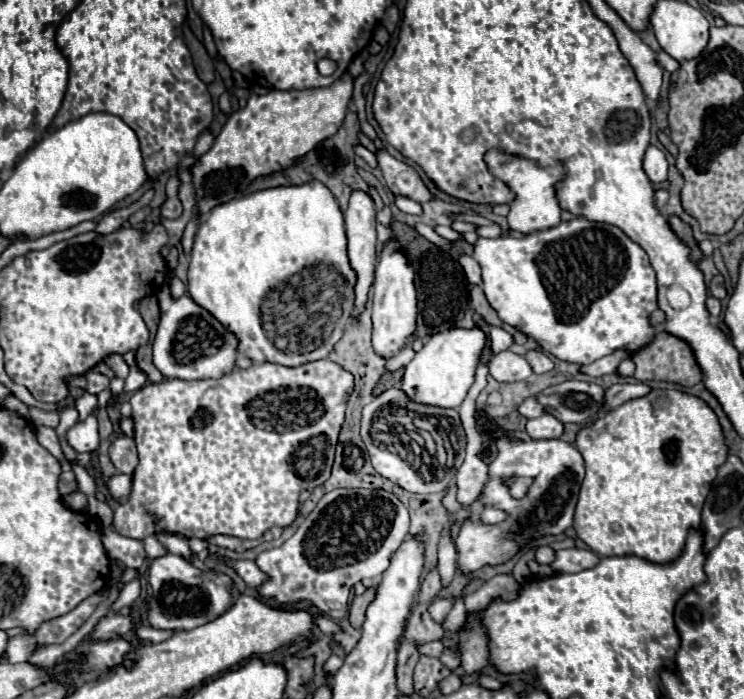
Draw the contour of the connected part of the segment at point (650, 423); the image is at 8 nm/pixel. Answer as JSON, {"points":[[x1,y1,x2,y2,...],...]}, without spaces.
{"points":[[652,389,648,395,630,399,592,425,576,433,578,451,584,457,586,477,574,515,574,529,600,557,638,555,648,561,666,563,676,559,686,543,688,529,700,525,702,505,716,477,718,467,728,457,724,433,710,405,678,389]]}

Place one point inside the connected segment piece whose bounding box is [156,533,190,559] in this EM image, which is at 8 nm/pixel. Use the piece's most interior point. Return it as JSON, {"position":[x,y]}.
{"position":[174,543]}

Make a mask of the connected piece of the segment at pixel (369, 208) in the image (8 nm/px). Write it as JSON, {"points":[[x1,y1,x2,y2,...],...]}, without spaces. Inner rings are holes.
{"points":[[356,189,354,195,350,195,348,209,344,211,344,221,346,221,346,235,348,235,348,257,350,265,358,275,356,283,356,311,360,313,364,309,368,289,374,281,374,267,376,267,376,207,374,199,370,197,368,191]]}

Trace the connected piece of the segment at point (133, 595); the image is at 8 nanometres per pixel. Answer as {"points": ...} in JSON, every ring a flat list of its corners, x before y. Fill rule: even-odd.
{"points":[[134,579,134,581,130,581,128,585,124,585,118,601,112,605,112,611,118,611,118,609,122,609,122,607,130,607,130,605,140,597,140,591,142,591,140,579]]}

